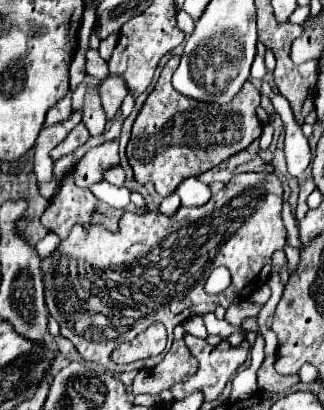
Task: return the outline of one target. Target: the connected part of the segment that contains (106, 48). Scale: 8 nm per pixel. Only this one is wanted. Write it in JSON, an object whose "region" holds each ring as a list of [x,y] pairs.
{"region":[[[110,35],[108,39],[100,41],[100,49],[98,49],[98,53],[100,53],[100,57],[102,57],[104,61],[110,59],[110,55],[112,55],[112,51],[114,51],[114,47],[116,47],[116,41],[118,41],[118,35]]]}

